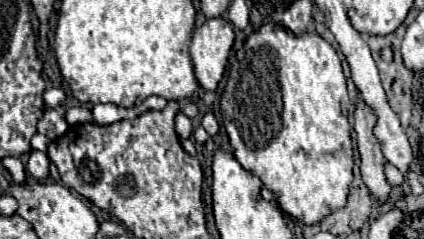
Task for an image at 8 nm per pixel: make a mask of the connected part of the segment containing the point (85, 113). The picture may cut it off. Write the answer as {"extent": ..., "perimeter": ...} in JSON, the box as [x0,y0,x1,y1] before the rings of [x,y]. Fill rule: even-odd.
{"extent":[66,107,92,125],"perimeter":[[[70,107],[66,111],[66,121],[68,121],[68,125],[88,123],[88,121],[92,121],[92,111],[88,107]]]}

